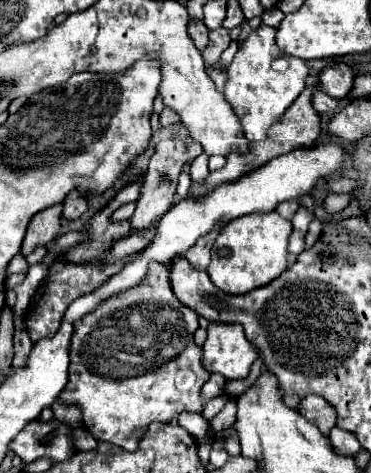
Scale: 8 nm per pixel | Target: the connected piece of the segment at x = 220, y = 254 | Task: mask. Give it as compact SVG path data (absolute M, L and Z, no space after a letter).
M276 211L266 215L246 215L242 219L234 219L234 223L222 227L214 241L212 259L206 269L212 283L230 295L242 295L270 283L288 267L290 235L292 223L280 217Z

